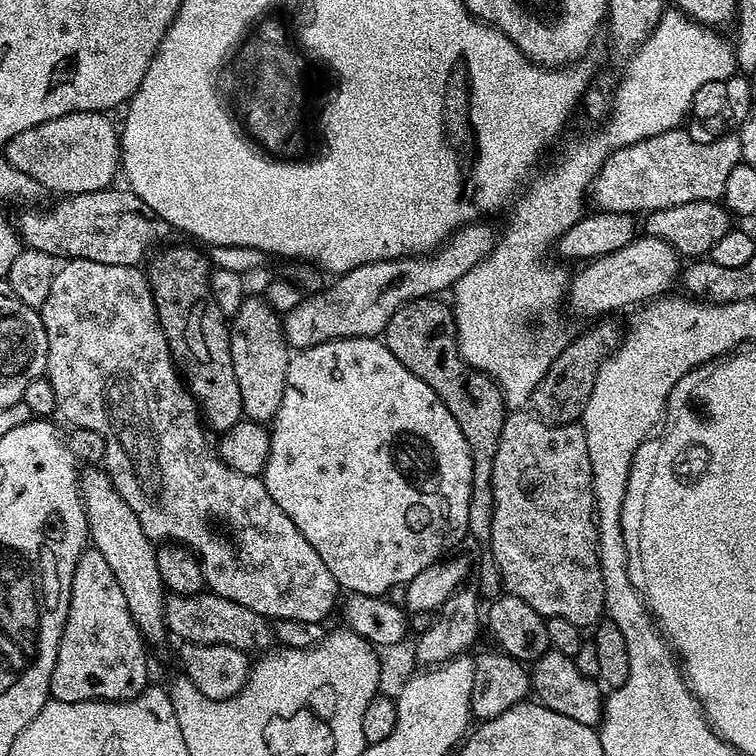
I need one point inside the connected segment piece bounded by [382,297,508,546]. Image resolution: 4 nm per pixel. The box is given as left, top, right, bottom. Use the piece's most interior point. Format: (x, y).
(421, 334)

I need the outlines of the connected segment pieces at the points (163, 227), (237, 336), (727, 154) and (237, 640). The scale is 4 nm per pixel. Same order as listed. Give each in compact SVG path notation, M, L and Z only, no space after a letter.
M113 186L103 188L100 192L64 196L57 199L60 201L57 204L50 205L49 208L40 208L44 206L29 207L32 209L29 212L22 213L20 220L18 219L18 231L21 241L29 248L42 250L46 254L57 258L93 260L110 266L139 265L141 263L139 260L142 259L141 261L143 261L157 245L164 242L159 242L159 240L166 239L170 234L173 235L174 229L157 212L150 210L150 206L146 206L146 202L142 202L142 198L138 198L130 190L119 192L118 188Z
M249 295L240 309L230 317L228 329L230 358L234 362L234 378L238 378L238 390L242 394L242 410L249 420L271 421L282 406L282 394L286 390L286 366L290 355L288 341L284 339L281 313L275 312L259 295Z
M673 130L671 132L663 132L662 134L654 134L645 140L634 142L630 146L622 146L621 148L612 149L612 153L604 159L598 174L592 179L592 187L590 189L590 200L592 200L597 209L602 212L631 212L633 214L647 214L654 210L662 210L670 206L682 206L682 202L702 202L703 200L719 201L726 190L726 178L730 175L730 170L734 170L734 166L738 166L742 162L742 146L740 145L739 135L720 134L715 138L706 138L710 140L695 140L690 133L685 130Z
M201 590L195 592L193 596L165 595L164 621L169 633L173 637L177 636L177 641L186 644L225 644L249 654L263 653L265 650L271 649L274 644L274 628L267 616L258 614L238 602L230 602L230 598L217 596L211 590Z

